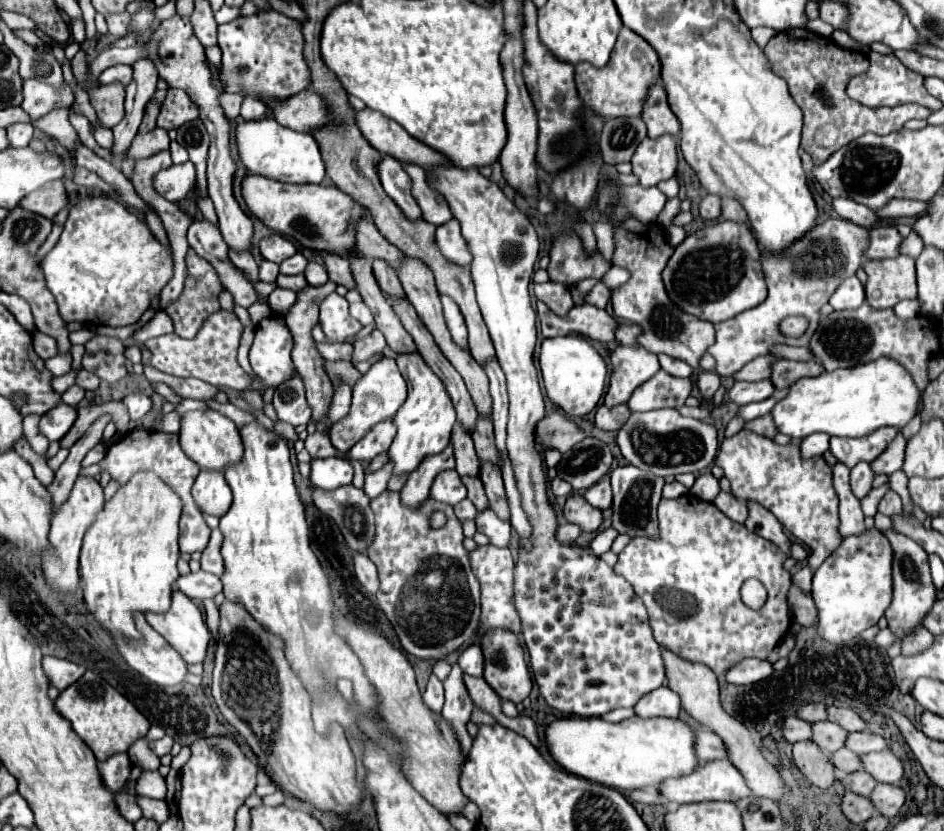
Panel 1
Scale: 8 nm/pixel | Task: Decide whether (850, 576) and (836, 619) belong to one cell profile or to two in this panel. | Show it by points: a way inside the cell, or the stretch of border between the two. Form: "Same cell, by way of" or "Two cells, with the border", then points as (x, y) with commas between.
Same cell, by way of (852, 598)

